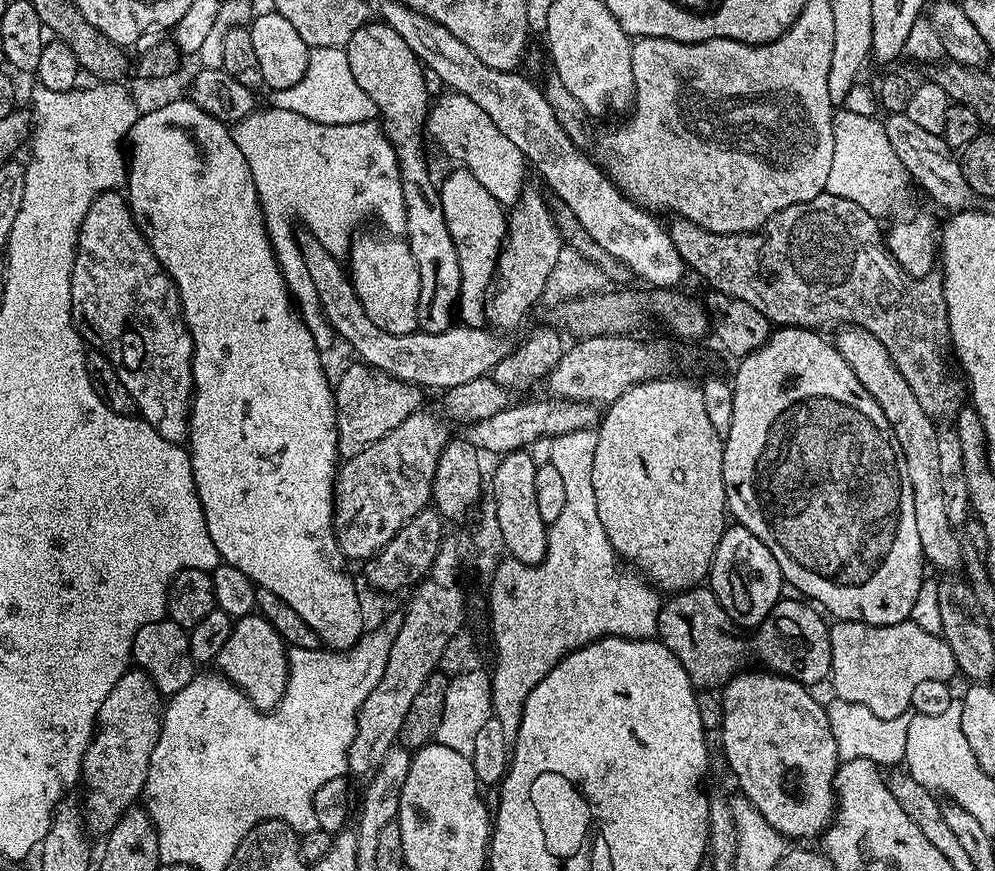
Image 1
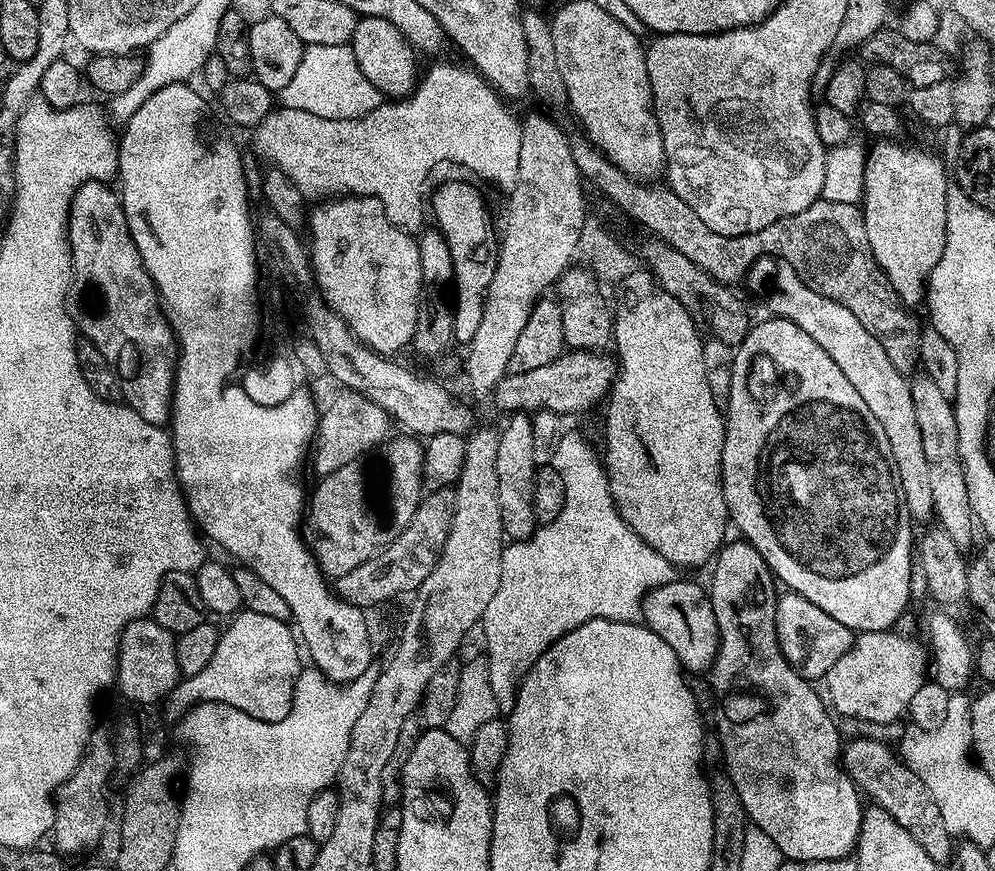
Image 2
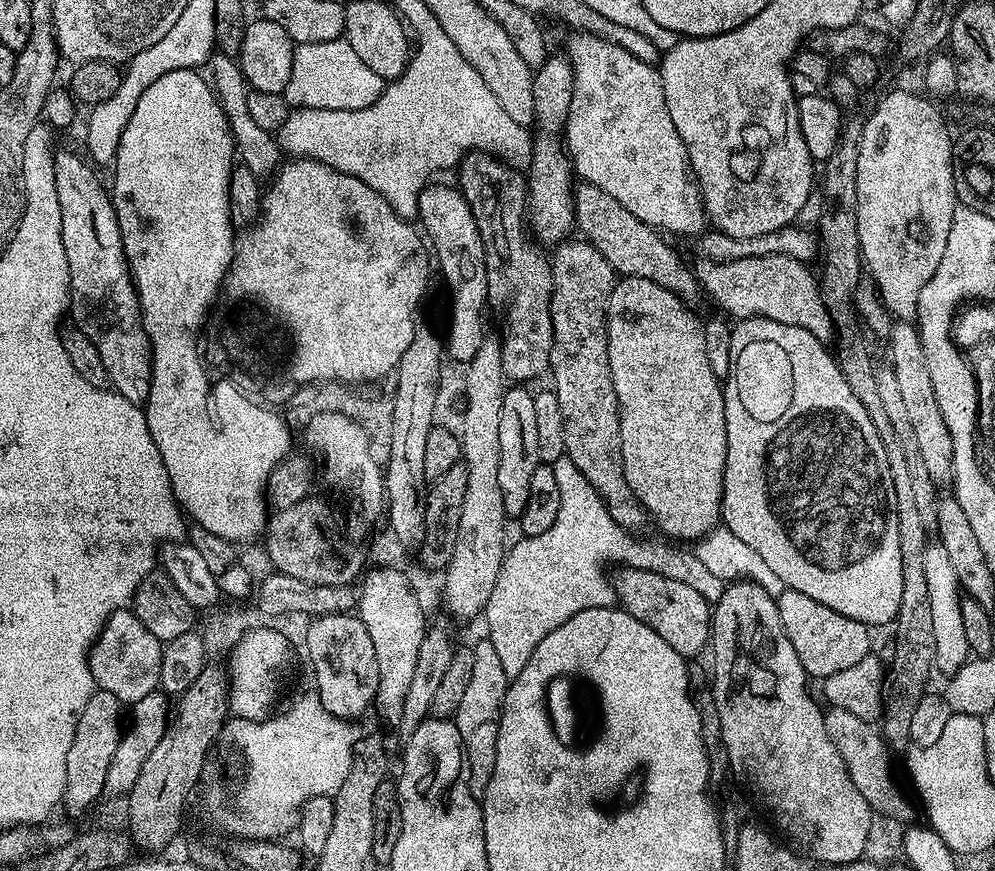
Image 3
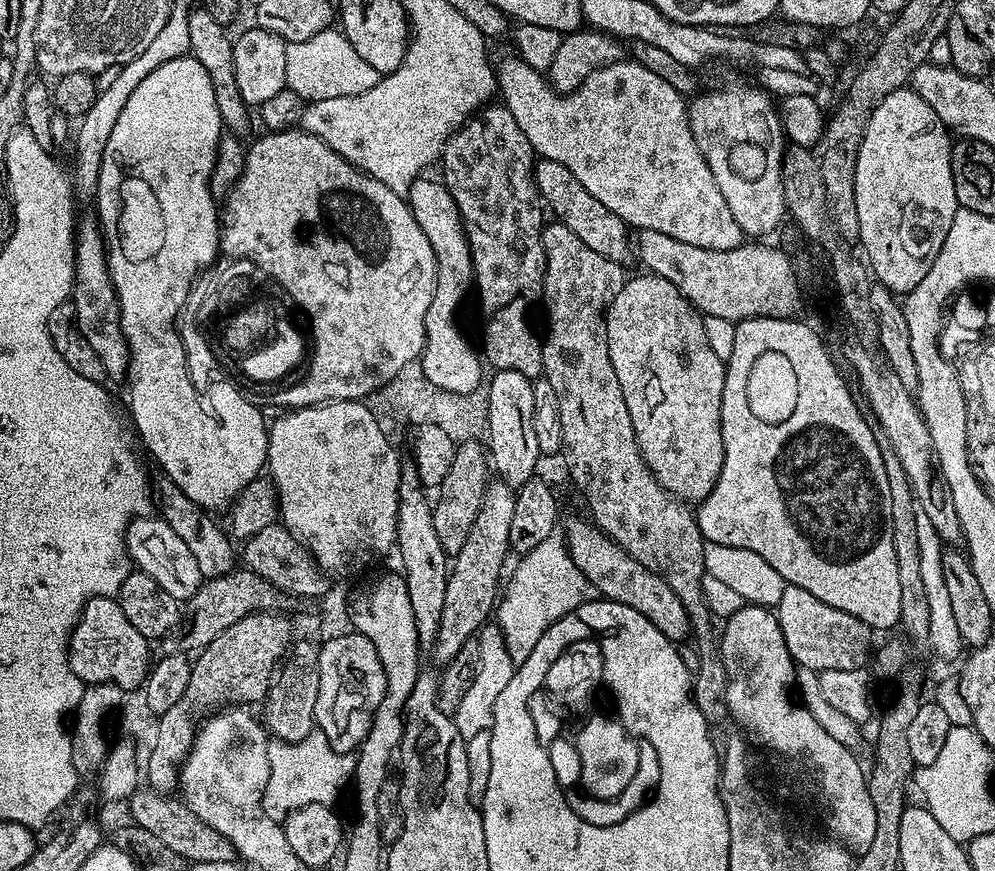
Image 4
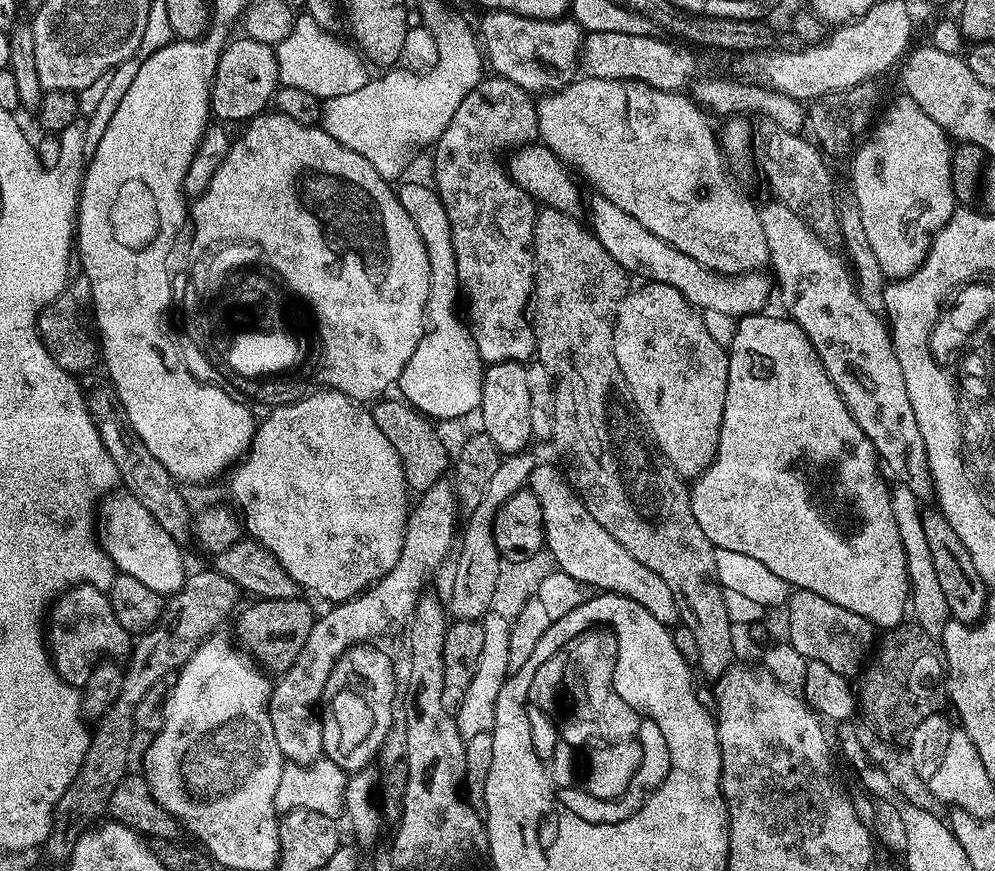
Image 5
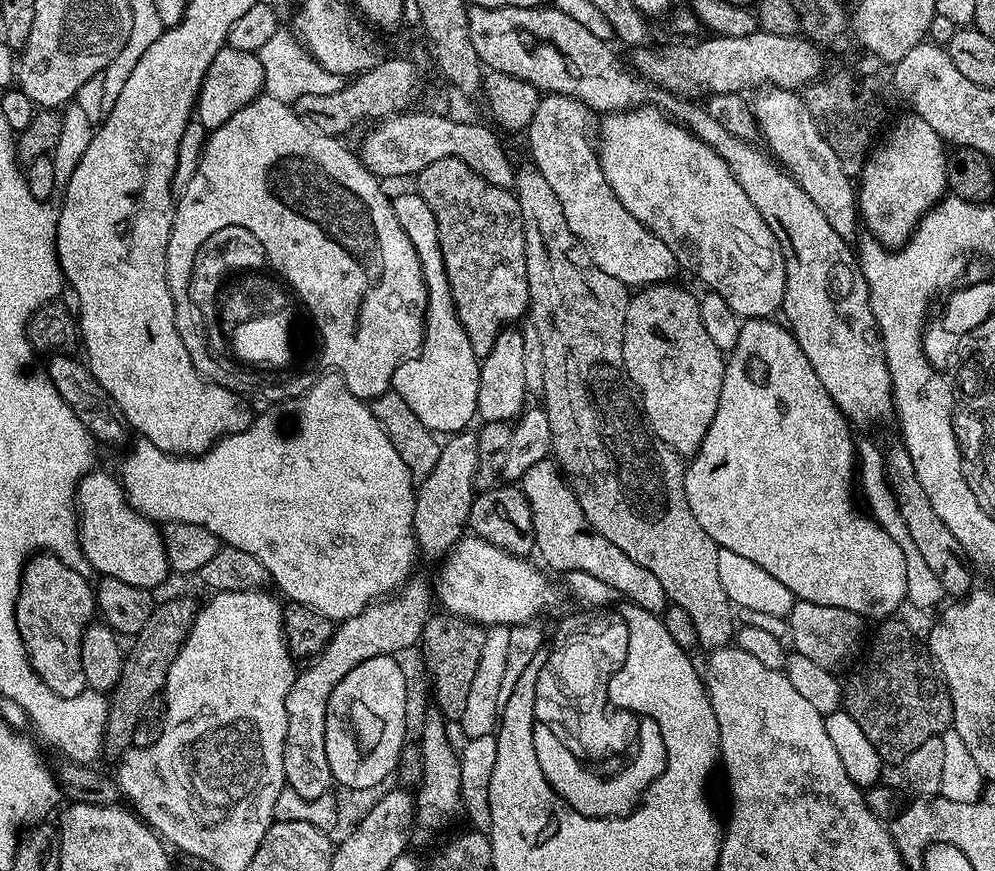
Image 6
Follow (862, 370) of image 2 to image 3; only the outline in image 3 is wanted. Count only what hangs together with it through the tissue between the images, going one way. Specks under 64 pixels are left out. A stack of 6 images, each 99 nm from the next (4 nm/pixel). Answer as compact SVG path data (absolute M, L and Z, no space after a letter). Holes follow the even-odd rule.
M751 256L750 258L738 258L737 260L731 260L730 262L718 262L717 260L710 260L707 258L701 259L699 261L700 265L695 265L694 271L696 273L696 279L700 282L700 287L706 293L707 299L708 296L721 308L723 315L728 318L733 318L737 321L749 320L755 316L761 316L762 318L770 318L774 322L782 322L782 326L798 326L802 330L806 330L810 334L814 334L814 338L828 342L833 339L834 336L834 325L832 323L832 315L829 314L827 306L824 304L824 297L820 294L820 282L815 271L812 272L807 263L802 260L795 260L792 256Z

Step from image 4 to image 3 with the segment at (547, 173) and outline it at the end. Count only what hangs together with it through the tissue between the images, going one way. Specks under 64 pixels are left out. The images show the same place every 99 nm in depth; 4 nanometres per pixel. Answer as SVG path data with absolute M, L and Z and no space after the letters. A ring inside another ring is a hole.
M580 182L575 185L572 201L579 235L595 246L598 254L606 258L606 262L610 262L613 272L621 277L650 278L650 282L666 286L666 290L670 290L689 306L696 306L700 296L702 300L702 289L695 271L684 265L683 258L660 237L663 235L657 229L634 218L634 214L623 208L618 198L610 198L610 194L606 194L606 190L598 190L598 186Z

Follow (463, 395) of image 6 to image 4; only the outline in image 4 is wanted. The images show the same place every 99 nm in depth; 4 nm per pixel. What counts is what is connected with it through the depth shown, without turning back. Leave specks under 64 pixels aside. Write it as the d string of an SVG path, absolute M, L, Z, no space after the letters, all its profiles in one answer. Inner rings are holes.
M417 178L406 193L408 208L414 214L414 222L422 226L422 234L430 241L434 250L434 262L438 270L434 298L430 310L426 310L426 330L424 331L424 351L420 357L425 376L442 391L471 397L480 384L480 364L482 356L472 345L470 337L460 325L460 307L468 292L473 291L472 259L470 246L462 226L462 218L450 190L439 179L424 180Z

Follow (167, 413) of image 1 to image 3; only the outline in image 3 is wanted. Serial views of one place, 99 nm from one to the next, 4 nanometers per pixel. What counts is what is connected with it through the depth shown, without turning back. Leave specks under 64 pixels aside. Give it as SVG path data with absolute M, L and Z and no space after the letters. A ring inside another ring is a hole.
M57 151L54 166L54 186L58 190L58 207L62 209L62 246L66 250L68 263L70 320L80 327L90 342L94 342L94 346L98 346L98 354L102 354L102 366L106 366L111 387L120 392L122 398L144 406L148 402L152 381L152 347L144 332L144 320L140 317L140 295L136 292L132 270L124 253L109 189L105 181L104 184L100 181L100 172L81 156Z

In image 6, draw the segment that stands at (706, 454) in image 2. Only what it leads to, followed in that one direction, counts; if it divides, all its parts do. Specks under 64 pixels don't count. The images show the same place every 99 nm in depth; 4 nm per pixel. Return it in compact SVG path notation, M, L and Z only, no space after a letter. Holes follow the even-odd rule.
M676 282L649 284L641 287L640 292L631 297L626 310L624 323L624 341L622 342L622 358L624 371L629 381L640 387L640 396L644 399L642 412L646 423L659 440L666 442L681 458L691 458L702 446L706 438L706 430L710 430L710 422L714 422L714 414L718 410L718 398L722 394L722 378L724 377L725 353L714 346L714 342L706 334L702 326L702 314L697 293L687 292L679 288Z

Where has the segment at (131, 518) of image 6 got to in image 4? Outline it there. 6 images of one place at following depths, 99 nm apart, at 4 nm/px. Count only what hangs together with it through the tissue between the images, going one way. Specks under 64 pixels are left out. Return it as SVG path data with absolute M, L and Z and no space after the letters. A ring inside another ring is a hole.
M152 514L137 516L124 533L124 547L127 548L133 565L139 571L150 574L150 578L154 578L154 582L158 582L158 586L170 594L170 598L186 602L199 590L202 577L198 562L194 562L194 554L190 554L186 542L182 542L182 538L170 530L165 520Z

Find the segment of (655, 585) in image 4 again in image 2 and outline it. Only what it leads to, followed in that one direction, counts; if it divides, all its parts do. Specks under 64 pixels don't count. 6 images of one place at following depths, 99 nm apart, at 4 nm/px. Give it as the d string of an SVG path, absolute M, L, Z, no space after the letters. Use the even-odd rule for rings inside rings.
M677 578L666 586L650 590L642 605L643 623L655 625L656 616L672 616L672 621L662 628L662 635L666 646L674 650L681 668L692 674L711 669L716 661L716 651L720 649L720 635L716 620L712 617L712 597L705 589L703 592L692 580Z

